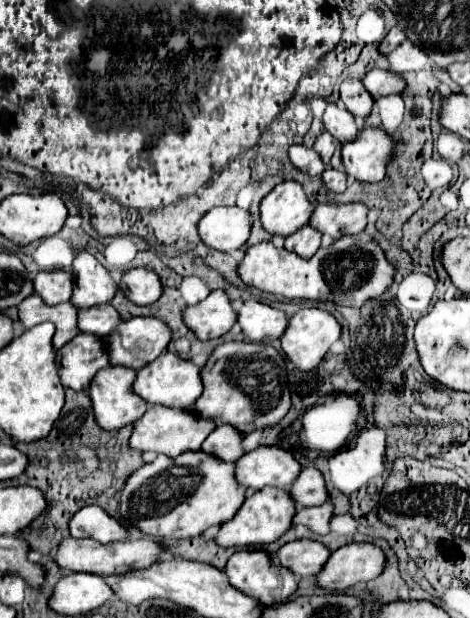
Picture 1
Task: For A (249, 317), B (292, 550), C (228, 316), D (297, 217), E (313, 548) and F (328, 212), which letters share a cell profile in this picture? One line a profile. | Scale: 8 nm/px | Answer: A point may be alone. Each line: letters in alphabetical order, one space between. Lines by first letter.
A
B E
C
D
F

